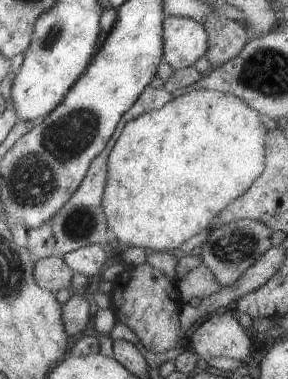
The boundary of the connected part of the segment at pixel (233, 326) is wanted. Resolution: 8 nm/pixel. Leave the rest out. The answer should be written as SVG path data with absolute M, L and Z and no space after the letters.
M230 313L217 314L202 323L193 332L190 342L197 354L207 362L219 356L243 360L253 350L249 334Z

